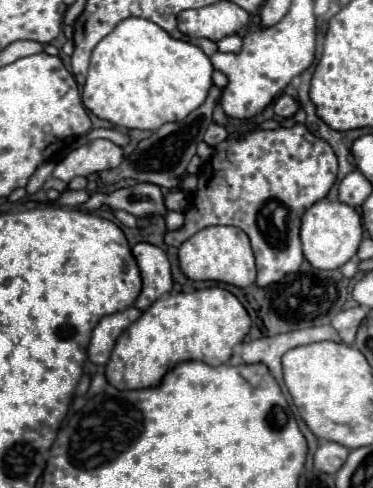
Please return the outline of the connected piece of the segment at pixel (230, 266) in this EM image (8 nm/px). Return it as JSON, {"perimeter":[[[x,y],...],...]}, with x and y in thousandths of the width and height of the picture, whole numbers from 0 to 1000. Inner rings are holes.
{"perimeter":[[[558,463],[504,488],[483,512],[477,533],[488,557],[515,574],[574,574],[627,586],[670,586],[686,574],[686,541],[670,508],[670,488],[633,463]]]}

